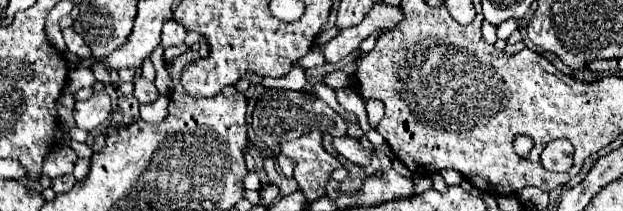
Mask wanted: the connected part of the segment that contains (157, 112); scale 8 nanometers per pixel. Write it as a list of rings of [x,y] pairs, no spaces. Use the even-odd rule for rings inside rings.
[[[160,95],[152,105],[140,105],[140,119],[148,123],[160,123],[168,115],[168,97]]]

